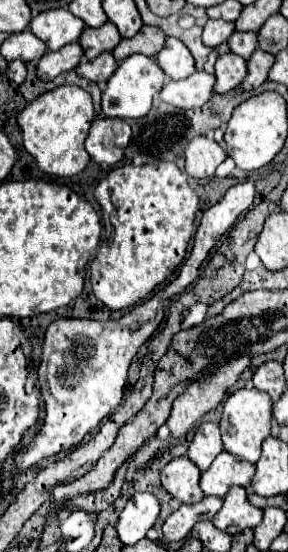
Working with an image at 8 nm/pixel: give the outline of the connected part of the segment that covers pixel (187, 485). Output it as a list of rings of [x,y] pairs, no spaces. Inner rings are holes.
[[[173,458],[167,462],[161,470],[161,484],[163,488],[183,504],[193,504],[203,498],[203,492],[199,488],[199,476],[201,470],[187,458]]]

